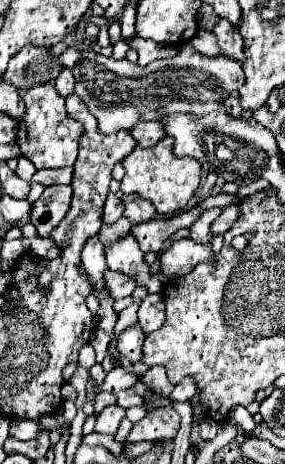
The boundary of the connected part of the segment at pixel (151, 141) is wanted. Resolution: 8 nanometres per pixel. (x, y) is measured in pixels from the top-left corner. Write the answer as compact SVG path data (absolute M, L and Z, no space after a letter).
M138 122L138 126L134 126L130 130L130 134L136 138L140 148L150 148L154 146L160 138L164 138L164 130L160 122Z

